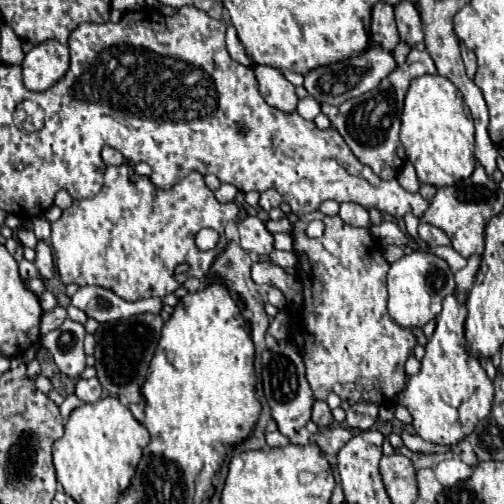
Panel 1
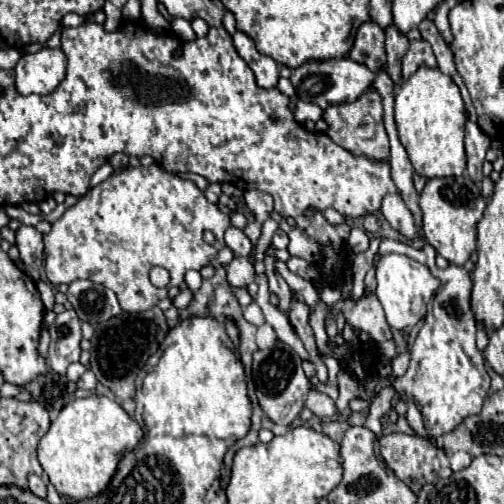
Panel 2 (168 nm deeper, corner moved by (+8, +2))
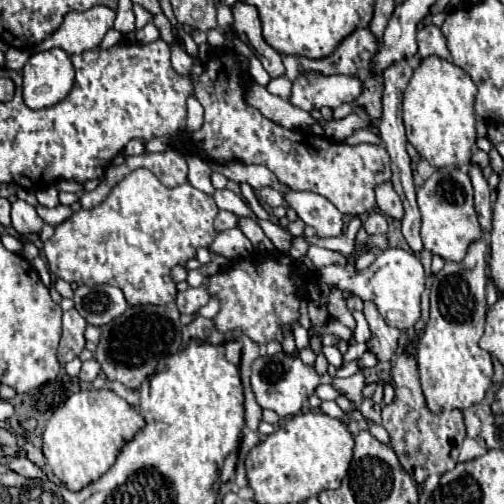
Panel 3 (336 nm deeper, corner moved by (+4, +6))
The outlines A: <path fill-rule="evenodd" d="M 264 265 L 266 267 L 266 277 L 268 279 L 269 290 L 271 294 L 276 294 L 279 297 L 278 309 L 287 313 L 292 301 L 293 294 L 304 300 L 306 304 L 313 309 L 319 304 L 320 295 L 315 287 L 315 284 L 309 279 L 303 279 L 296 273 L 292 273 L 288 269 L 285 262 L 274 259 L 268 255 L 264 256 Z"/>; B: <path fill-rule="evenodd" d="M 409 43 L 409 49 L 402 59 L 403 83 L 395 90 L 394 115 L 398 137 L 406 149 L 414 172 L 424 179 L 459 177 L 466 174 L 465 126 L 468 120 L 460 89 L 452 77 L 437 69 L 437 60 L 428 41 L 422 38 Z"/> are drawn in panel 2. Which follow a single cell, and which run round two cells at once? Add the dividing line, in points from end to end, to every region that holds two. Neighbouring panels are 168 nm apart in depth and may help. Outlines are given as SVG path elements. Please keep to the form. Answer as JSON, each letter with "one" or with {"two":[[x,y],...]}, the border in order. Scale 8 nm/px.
{"A":{"two":[[276,259],[273,263],[275,268],[291,290]]},"B":{"two":[[436,68],[420,66],[403,80]]}}

